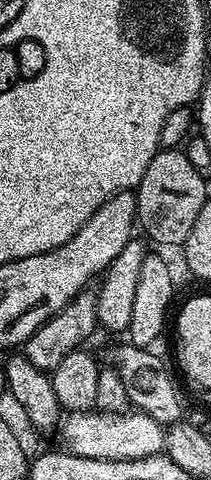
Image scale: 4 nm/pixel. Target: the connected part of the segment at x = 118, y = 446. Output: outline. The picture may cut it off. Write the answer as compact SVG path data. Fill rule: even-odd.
M132 409L122 415L106 413L105 411L69 411L61 418L58 426L58 435L64 438L63 450L78 457L94 457L102 461L126 461L127 459L141 459L151 455L159 455L164 451L165 428L154 417Z

